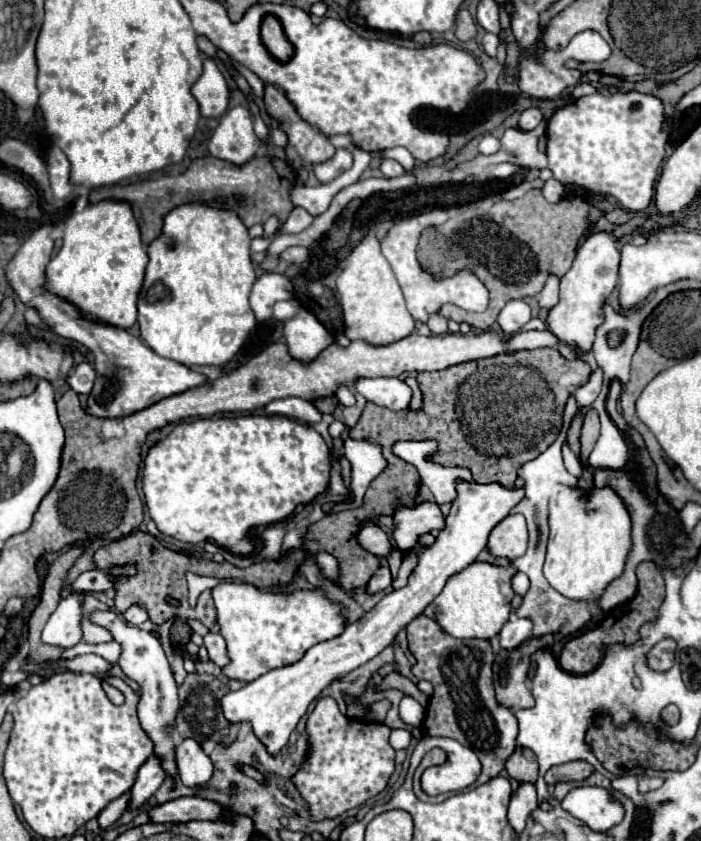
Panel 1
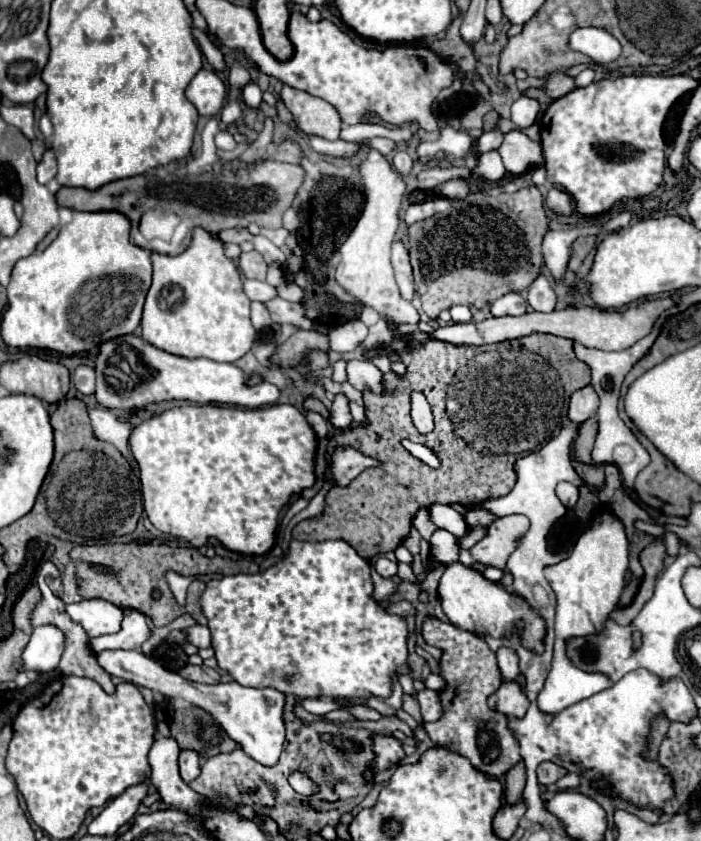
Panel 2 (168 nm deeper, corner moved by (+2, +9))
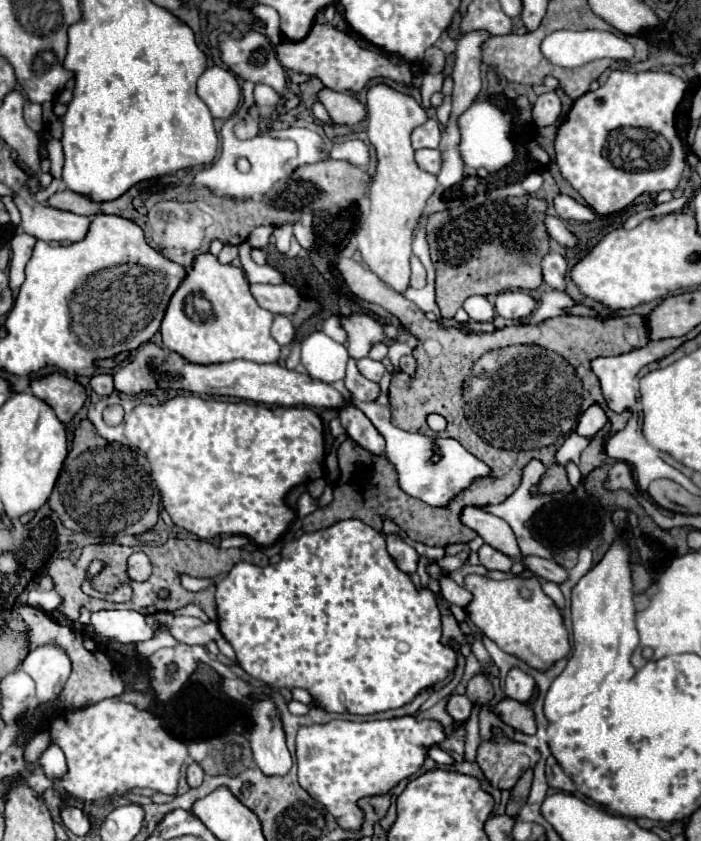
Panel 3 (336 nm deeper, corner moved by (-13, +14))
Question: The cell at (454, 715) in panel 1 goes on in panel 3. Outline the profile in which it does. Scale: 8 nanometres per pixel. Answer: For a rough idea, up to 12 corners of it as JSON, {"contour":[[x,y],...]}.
{"contour":[[498,733],[476,763],[490,785],[512,789],[540,753]]}

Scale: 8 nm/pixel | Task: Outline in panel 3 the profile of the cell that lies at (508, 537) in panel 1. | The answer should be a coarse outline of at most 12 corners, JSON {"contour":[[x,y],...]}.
{"contour":[[486,543],[478,549],[480,565],[510,571],[512,559]]}

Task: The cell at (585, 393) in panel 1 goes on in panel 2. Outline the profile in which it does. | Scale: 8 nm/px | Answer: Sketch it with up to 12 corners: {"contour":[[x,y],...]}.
{"contour":[[593,386],[575,390],[569,420],[581,424],[597,414]]}

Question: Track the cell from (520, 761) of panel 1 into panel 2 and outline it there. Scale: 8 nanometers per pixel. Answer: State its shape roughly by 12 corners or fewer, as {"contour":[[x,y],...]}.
{"contour":[[517,762],[505,774],[505,800],[521,798],[525,764]]}

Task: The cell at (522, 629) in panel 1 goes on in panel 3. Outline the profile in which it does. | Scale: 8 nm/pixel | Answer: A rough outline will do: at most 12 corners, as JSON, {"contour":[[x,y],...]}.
{"contour":[[520,669],[506,677],[504,695],[528,703],[534,691],[534,679]]}

